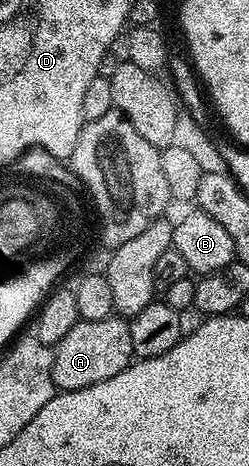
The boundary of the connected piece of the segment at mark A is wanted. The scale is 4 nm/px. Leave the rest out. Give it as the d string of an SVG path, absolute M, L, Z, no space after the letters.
M111 317L104 321L79 319L54 347L52 381L58 391L84 389L88 385L108 381L108 377L116 377L116 373L129 367L133 359L132 333L125 318Z

